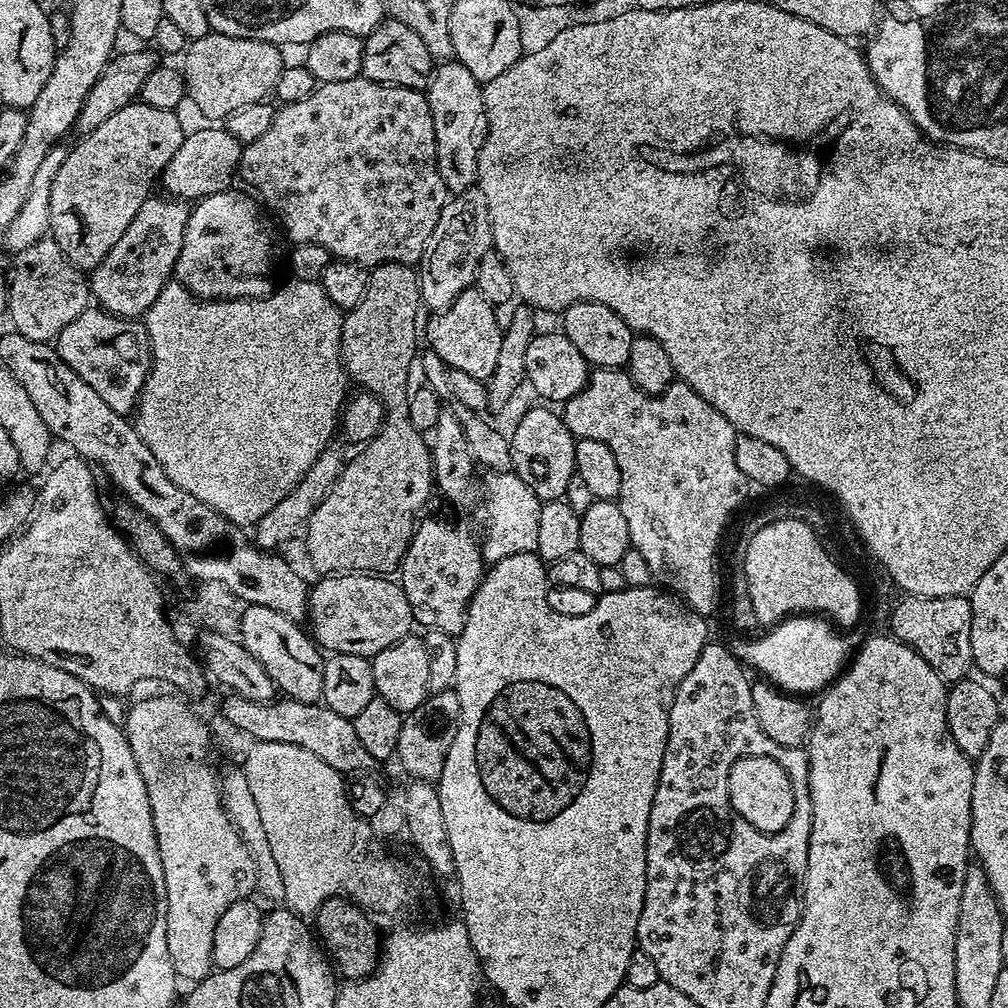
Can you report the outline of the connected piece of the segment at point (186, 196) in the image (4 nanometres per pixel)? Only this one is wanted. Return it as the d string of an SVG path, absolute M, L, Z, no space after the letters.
M208 126L200 128L197 132L189 131L185 135L182 146L174 158L164 168L162 177L163 191L173 198L185 202L199 202L205 200L210 194L229 191L233 187L240 166L242 145L229 134L227 127Z

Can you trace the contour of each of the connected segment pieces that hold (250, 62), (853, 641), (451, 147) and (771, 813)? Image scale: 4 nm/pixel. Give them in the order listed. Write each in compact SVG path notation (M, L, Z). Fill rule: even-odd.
M209 31L208 35L189 43L183 53L182 71L184 73L184 90L187 99L204 116L209 116L209 121L223 121L234 110L242 106L250 106L250 102L265 99L275 89L278 74L286 66L286 59L279 47L265 40L251 40L250 38L234 38L221 32Z
M797 614L769 627L765 632L768 633L757 640L736 638L740 640L731 641L730 647L732 653L749 669L757 668L767 683L785 694L823 693L828 685L847 669L862 643L861 637L837 630L827 619L816 614Z
M448 58L445 64L437 63L433 67L432 81L428 83L426 95L430 114L434 118L436 161L442 182L452 194L471 189L477 183L478 157L488 133L488 115L481 81L476 80L459 60Z
M744 756L731 767L727 782L731 805L735 812L755 829L764 833L777 833L784 829L793 817L793 784L784 767L769 756Z

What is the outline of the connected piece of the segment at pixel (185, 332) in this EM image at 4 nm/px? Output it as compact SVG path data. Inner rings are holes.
M173 278L168 281L168 285L162 290L162 294L158 294L154 306L150 306L150 310L146 313L146 323L152 341L152 369L148 371L148 378L144 383L144 389L140 392L140 402L134 409L136 432L146 442L146 446L150 446L154 458L158 458L158 462L162 462L162 470L166 470L166 474L174 483L178 486L182 486L182 490L190 490L190 494L194 494L194 498L206 502L206 506L210 506L215 512L223 514L231 524L255 526L261 518L266 514L270 514L270 510L274 510L274 506L278 506L280 499L308 473L310 466L314 466L318 454L322 454L322 450L329 447L331 440L328 439L334 434L337 435L340 414L346 403L346 397L349 395L348 388L350 389L350 377L344 370L344 358L340 354L341 309L336 308L334 302L330 302L330 298L326 294L323 283L315 280L297 280L295 278L289 279L289 281L289 284L281 283L279 286L273 288L272 293L268 296L263 296L261 300L201 300L197 298L186 285L181 284L179 280Z

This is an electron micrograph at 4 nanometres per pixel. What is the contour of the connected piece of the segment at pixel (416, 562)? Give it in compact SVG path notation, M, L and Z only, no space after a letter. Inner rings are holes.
M421 519L412 533L412 540L404 559L400 561L398 569L398 583L406 594L406 602L410 602L412 619L421 629L450 634L452 637L460 635L466 622L468 604L473 594L478 590L484 579L486 563L481 552L481 541L472 533L468 524L451 524L448 520Z

